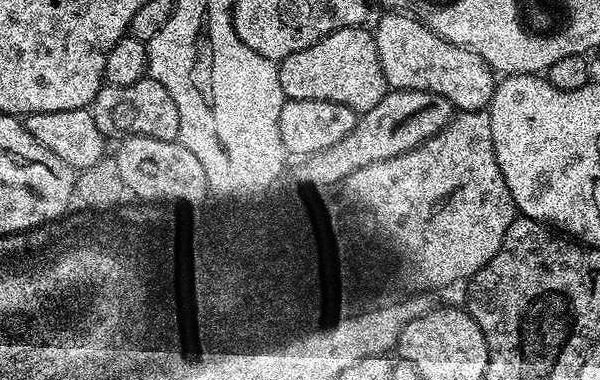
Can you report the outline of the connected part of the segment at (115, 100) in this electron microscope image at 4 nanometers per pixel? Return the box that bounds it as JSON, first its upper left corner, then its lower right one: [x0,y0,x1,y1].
[88,75,180,141]

